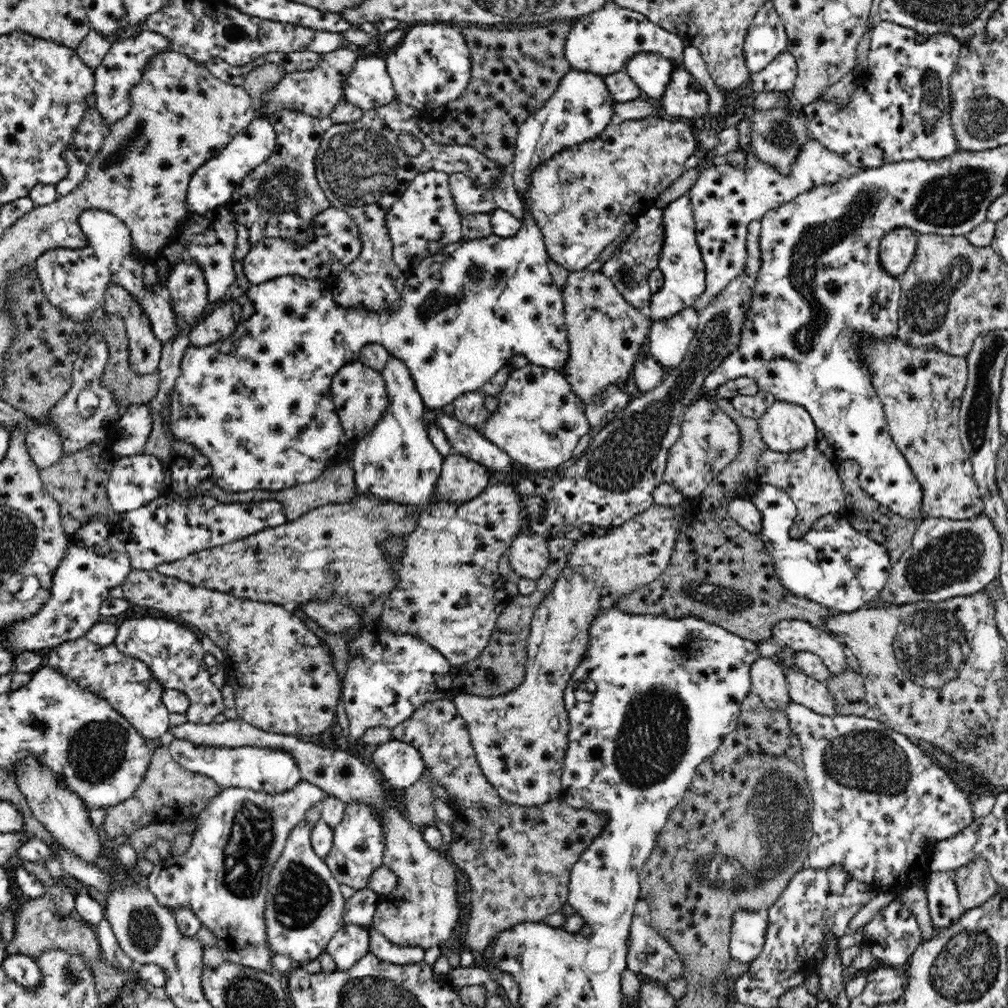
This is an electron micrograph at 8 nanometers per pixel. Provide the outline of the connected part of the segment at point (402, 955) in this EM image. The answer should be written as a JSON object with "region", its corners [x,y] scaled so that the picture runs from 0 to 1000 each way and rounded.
{"region":[[[370,921],[366,922],[366,942],[377,952],[395,957],[415,956],[421,952],[422,943],[415,938],[398,939],[389,937],[381,928]]]}

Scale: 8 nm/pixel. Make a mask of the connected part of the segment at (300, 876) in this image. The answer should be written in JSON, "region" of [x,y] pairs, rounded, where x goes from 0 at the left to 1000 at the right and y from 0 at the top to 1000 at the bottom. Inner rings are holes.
{"region":[[[300,813],[288,823],[282,843],[268,865],[263,894],[266,938],[272,946],[290,950],[294,958],[317,949],[323,944],[331,926],[347,917],[341,912],[342,892],[337,886],[338,877],[331,871],[322,852],[312,845],[309,821]]]}

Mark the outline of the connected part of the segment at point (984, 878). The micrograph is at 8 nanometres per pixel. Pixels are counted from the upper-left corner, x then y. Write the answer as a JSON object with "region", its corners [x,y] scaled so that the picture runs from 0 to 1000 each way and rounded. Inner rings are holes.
{"region":[[[978,852],[963,853],[946,864],[952,898],[957,903],[974,899],[991,881]]]}

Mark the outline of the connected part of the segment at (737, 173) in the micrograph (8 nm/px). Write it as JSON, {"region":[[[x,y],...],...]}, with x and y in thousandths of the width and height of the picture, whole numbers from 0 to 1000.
{"region":[[[805,134],[792,150],[781,174],[752,159],[744,159],[740,166],[728,166],[722,162],[699,164],[681,191],[688,202],[692,244],[700,266],[699,289],[688,304],[691,310],[704,302],[704,297],[720,286],[724,279],[739,270],[743,249],[740,230],[746,218],[756,218],[760,210],[788,198],[804,187],[843,177],[856,168],[844,164],[829,151],[822,150]]]}

